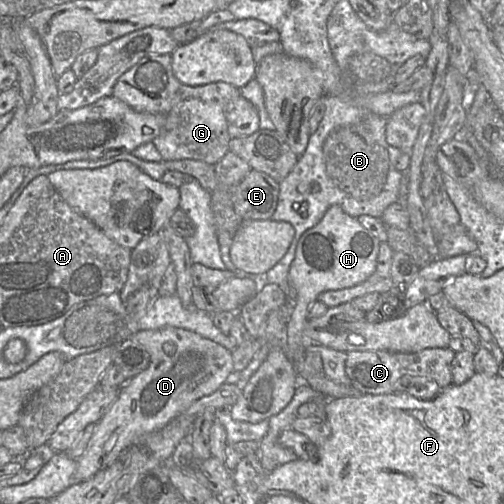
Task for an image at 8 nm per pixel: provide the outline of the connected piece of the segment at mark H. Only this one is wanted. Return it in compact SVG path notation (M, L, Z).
M332 205L321 221L306 230L296 246L295 257L292 261L288 281L294 292L294 311L287 327L286 354L293 362L298 379L310 385L314 390L324 394L329 399L346 396L361 396L364 393L351 383L344 385L335 383L322 373L310 373L305 367L304 329L309 320L308 309L325 291L340 290L353 287L368 279L376 269L380 247L379 239L362 226L357 218L345 213L339 205Z

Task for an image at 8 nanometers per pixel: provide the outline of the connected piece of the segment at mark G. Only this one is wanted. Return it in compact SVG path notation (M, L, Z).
M164 54L145 57L132 66L119 77L112 96L138 112L166 116L166 126L152 141L162 161L192 159L215 165L229 151L231 140L224 106L240 93L239 88L226 82L195 87L182 84L173 74L171 54Z

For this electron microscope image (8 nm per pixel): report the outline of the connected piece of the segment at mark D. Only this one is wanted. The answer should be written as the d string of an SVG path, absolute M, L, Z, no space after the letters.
M164 327L157 330L142 330L136 332L132 337L128 338L135 340L139 344L143 345L150 355L150 363L149 366L138 375L133 377L131 380L127 380L127 382L120 387L119 393L117 398L113 401L113 403L109 406L106 413L102 416L102 418L95 423L93 434L91 439L89 440L87 447L83 453L83 455L77 459L77 467L75 473L73 475L73 484L81 483L88 480L98 471L106 468L107 466L111 465L114 461L118 459L123 451L125 451L128 447L133 444L133 440L136 439L138 436L147 434L150 432L154 432L155 430L159 430L167 425L172 419L176 418L180 414L182 414L187 408L189 408L193 402L213 393L217 388L219 388L224 382L227 381L228 377L232 378L232 373L234 372L233 366L233 359L232 359L232 352L222 345L208 339L202 337L201 335L177 327Z

